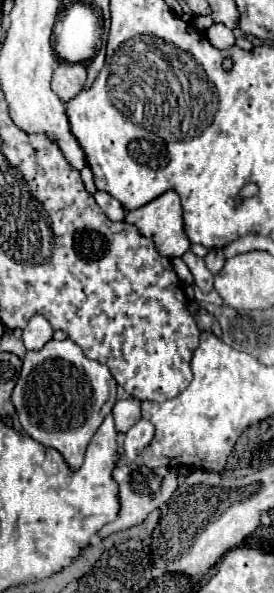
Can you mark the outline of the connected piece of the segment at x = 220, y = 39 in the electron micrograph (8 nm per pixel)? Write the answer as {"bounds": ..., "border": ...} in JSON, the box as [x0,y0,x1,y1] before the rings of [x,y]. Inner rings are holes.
{"bounds":[206,25,234,49],"border":[[[212,25],[208,31],[206,31],[206,37],[208,41],[216,47],[216,49],[230,49],[234,45],[234,35],[232,31],[226,27],[226,25]]]}

